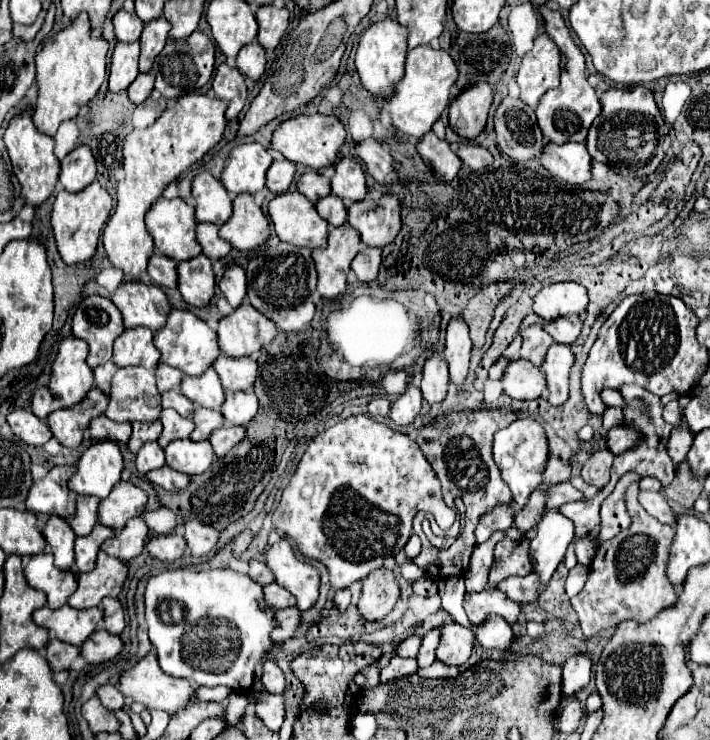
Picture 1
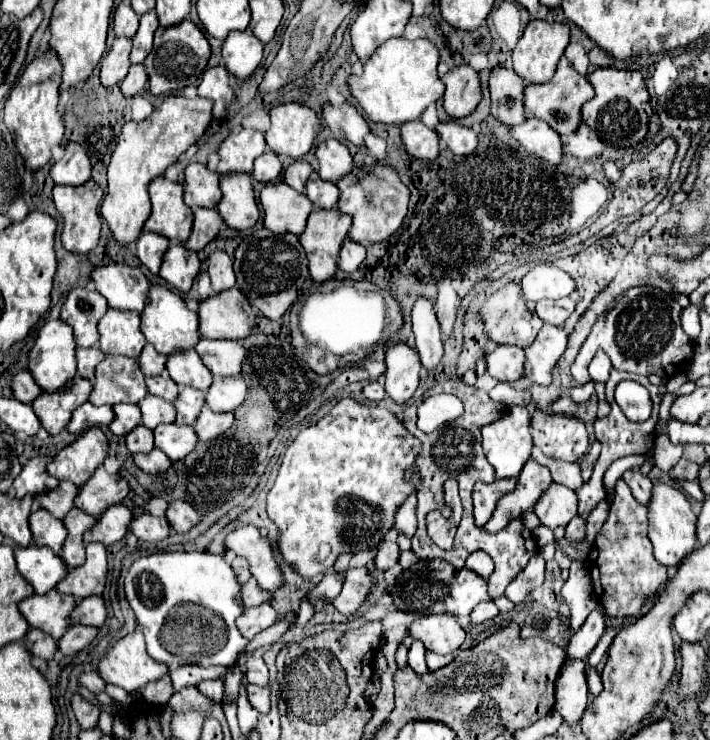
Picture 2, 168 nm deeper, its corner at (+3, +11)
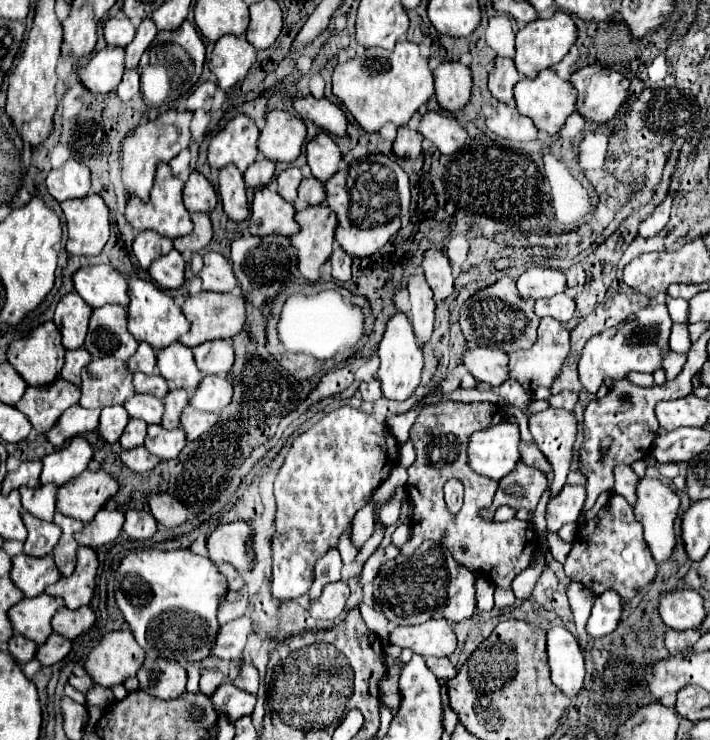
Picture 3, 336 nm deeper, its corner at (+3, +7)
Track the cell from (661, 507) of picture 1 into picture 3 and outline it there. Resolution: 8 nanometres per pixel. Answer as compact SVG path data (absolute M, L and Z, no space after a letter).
M619 464L615 468L615 488L617 494L621 494L629 504L635 506L635 484L639 482L639 476L627 466L627 464Z

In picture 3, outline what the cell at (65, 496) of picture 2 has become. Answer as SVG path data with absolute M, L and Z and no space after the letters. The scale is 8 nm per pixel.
M45 484L39 486L39 488L19 488L21 492L21 504L23 508L45 520L45 522L53 522L53 514L55 514L55 496L59 492L59 486L55 484Z

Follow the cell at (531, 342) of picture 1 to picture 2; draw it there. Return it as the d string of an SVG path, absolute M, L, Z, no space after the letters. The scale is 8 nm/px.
M509 282L507 286L503 286L495 294L491 294L489 300L481 306L479 314L481 314L483 326L485 326L483 328L485 336L497 344L515 344L515 346L527 348L529 344L533 344L535 336L539 334L539 328L543 326L543 320L539 320L535 310L527 304L527 300L523 300L521 288L515 282Z

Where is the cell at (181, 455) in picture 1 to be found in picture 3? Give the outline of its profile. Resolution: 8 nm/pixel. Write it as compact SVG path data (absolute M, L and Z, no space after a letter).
M151 424L147 428L147 438L145 438L145 448L159 456L161 460L173 460L179 456L179 452L185 448L187 438L181 428L175 430L165 430L159 424Z

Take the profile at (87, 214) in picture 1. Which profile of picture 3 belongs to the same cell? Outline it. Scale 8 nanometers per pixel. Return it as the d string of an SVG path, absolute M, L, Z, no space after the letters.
M99 194L61 202L67 220L67 252L73 256L97 256L109 238L109 212Z

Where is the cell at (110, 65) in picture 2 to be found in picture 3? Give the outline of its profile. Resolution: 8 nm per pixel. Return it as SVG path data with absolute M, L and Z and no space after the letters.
M107 46L105 50L97 50L95 54L91 54L87 64L79 68L79 78L83 86L91 92L113 92L125 72L123 58L125 48L121 46Z

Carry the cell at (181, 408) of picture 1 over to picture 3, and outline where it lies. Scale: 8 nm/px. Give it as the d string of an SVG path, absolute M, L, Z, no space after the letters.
M135 372L133 374L133 384L135 384L135 390L137 392L141 392L141 394L153 394L153 396L157 396L161 400L169 392L167 380L163 380L163 376L159 376L159 374L147 376L143 372Z

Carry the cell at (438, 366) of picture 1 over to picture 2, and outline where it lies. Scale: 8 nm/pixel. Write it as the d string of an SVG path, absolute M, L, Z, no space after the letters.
M417 298L411 310L415 348L419 352L425 370L433 370L443 356L443 342L439 332L439 322L433 310L433 302L427 298Z

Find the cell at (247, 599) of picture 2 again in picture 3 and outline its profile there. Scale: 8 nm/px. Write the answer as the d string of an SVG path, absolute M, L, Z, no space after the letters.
M229 592L227 596L227 602L223 602L221 610L219 610L219 622L225 624L233 618L239 618L241 614L245 614L247 610L247 594L241 592Z

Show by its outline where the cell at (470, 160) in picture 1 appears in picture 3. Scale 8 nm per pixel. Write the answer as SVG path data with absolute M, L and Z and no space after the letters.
M427 112L419 124L419 132L429 138L441 154L455 154L467 140L467 130L453 116Z

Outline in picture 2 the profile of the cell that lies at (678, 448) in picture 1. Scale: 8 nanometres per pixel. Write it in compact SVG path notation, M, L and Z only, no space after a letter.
M657 436L655 438L653 460L655 460L655 466L661 468L663 472L669 472L679 462L681 454L683 454L681 444L671 444L667 436Z

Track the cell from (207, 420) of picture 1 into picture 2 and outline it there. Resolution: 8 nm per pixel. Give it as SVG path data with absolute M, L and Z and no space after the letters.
M181 388L179 396L175 400L175 410L177 410L175 424L191 426L195 422L195 416L199 416L199 412L201 412L203 396L205 394L195 388Z

